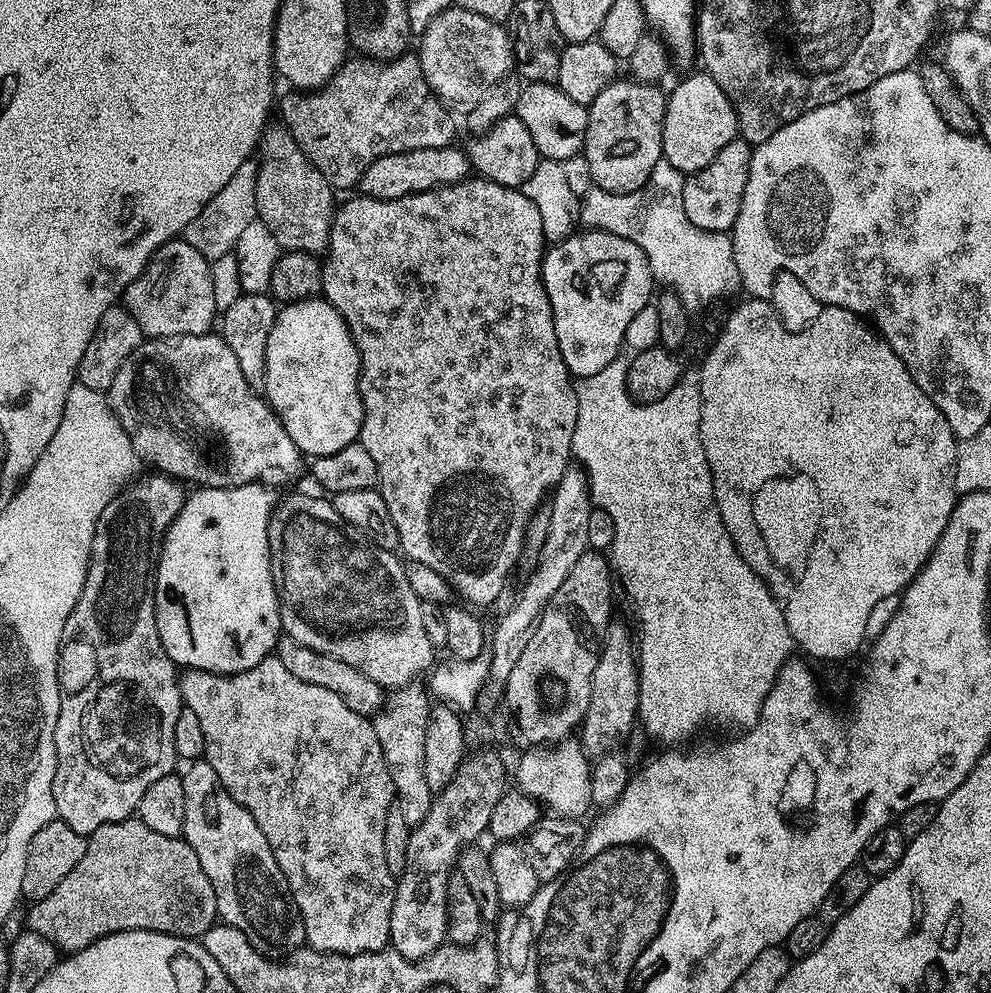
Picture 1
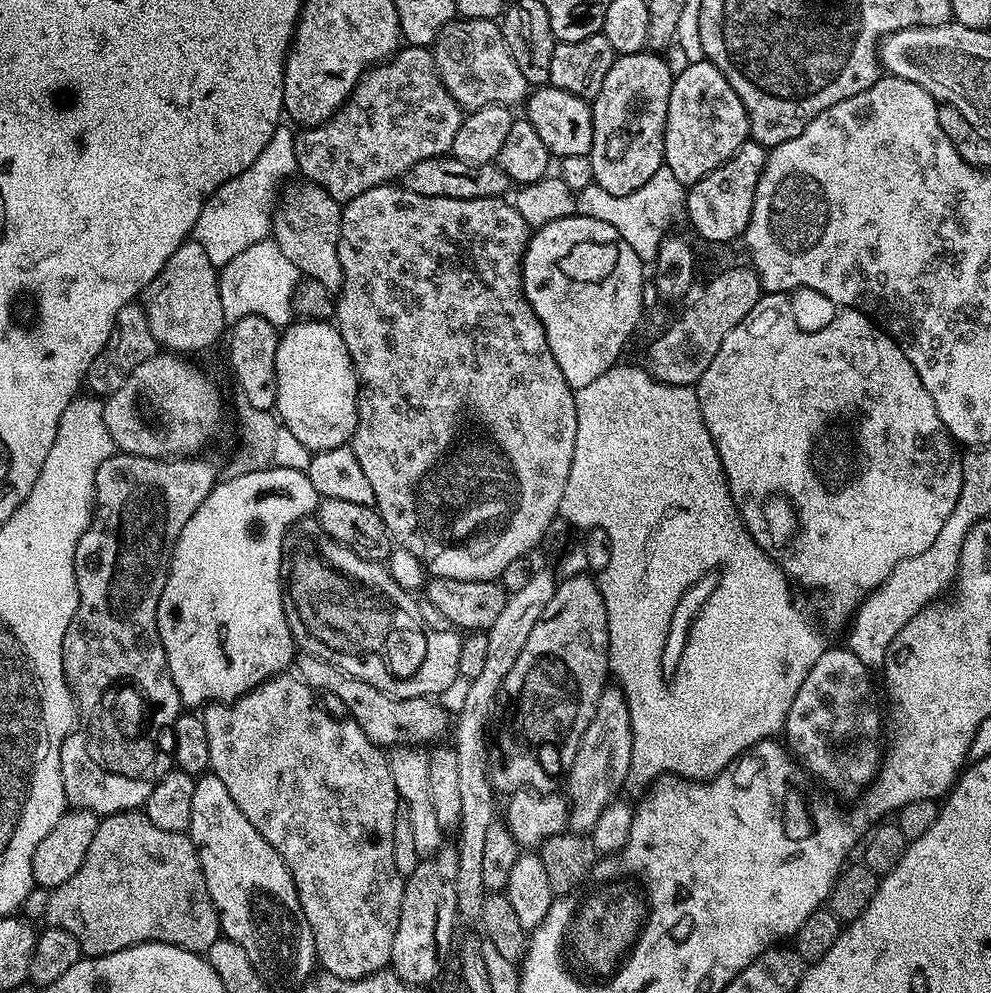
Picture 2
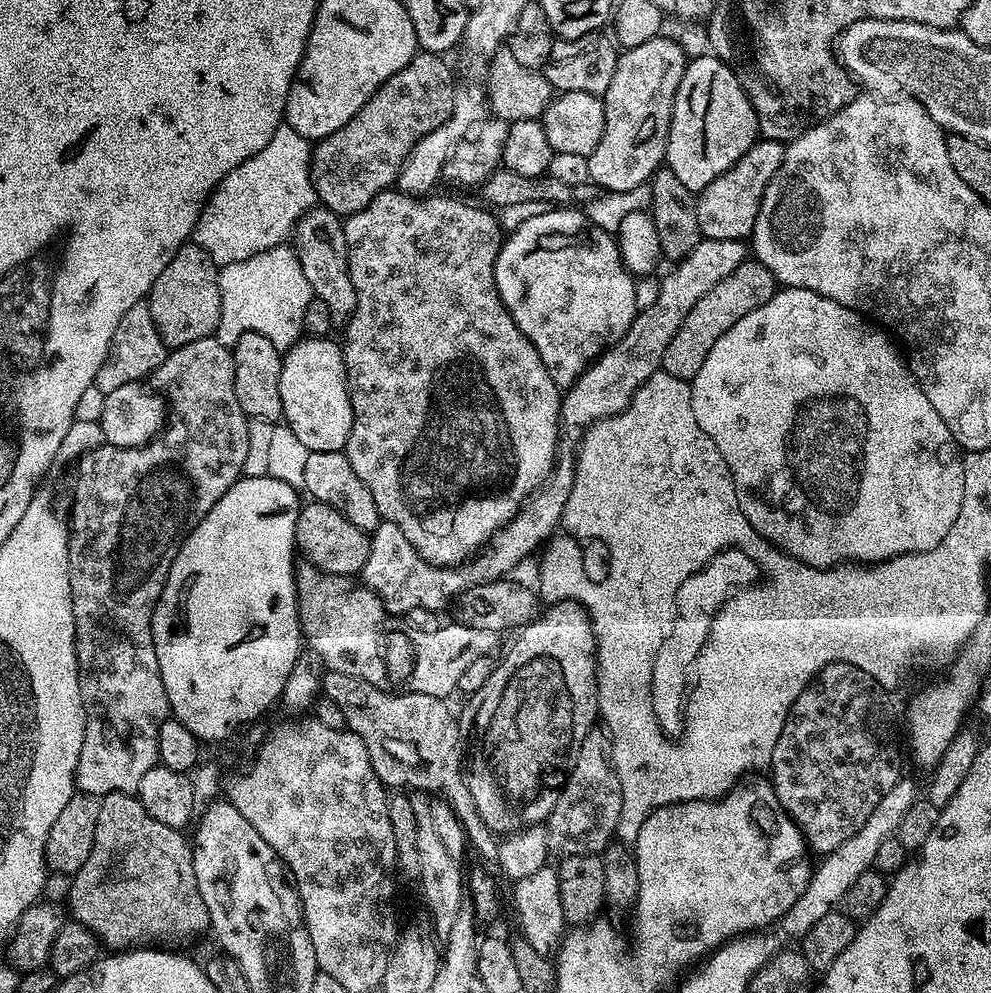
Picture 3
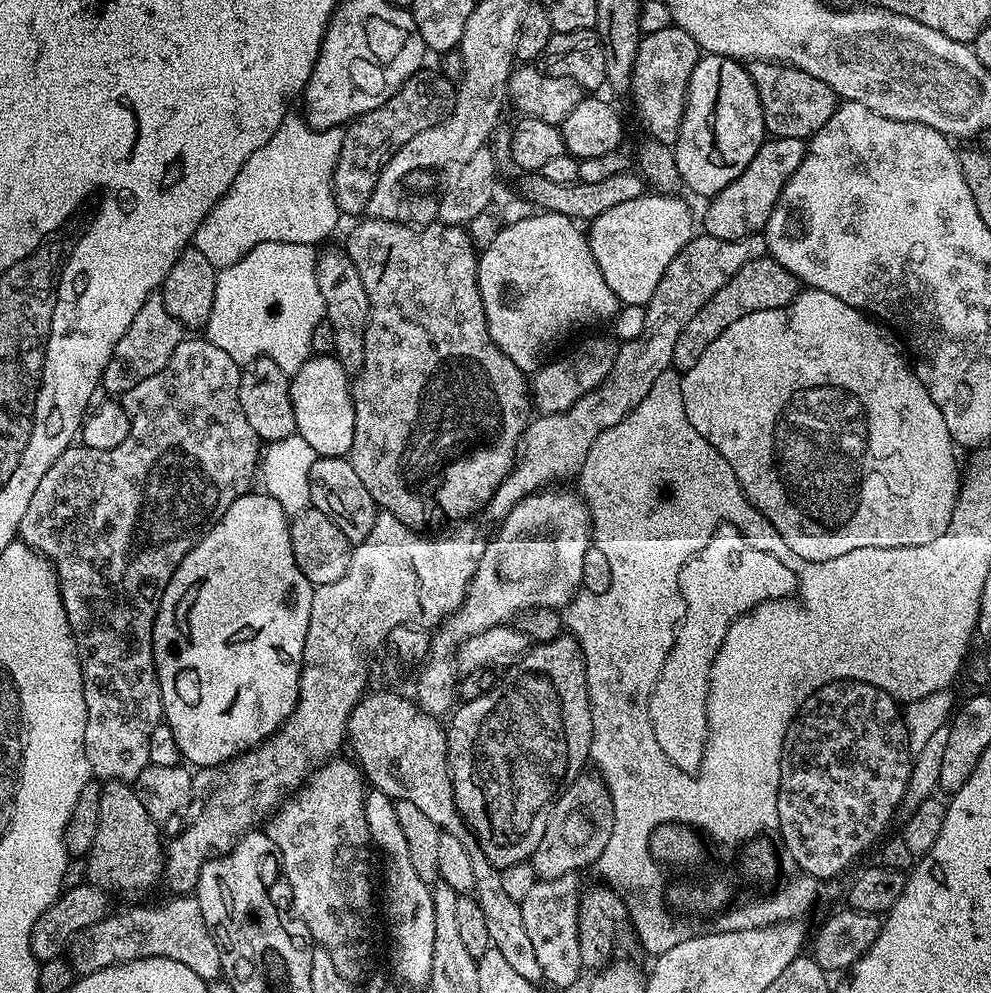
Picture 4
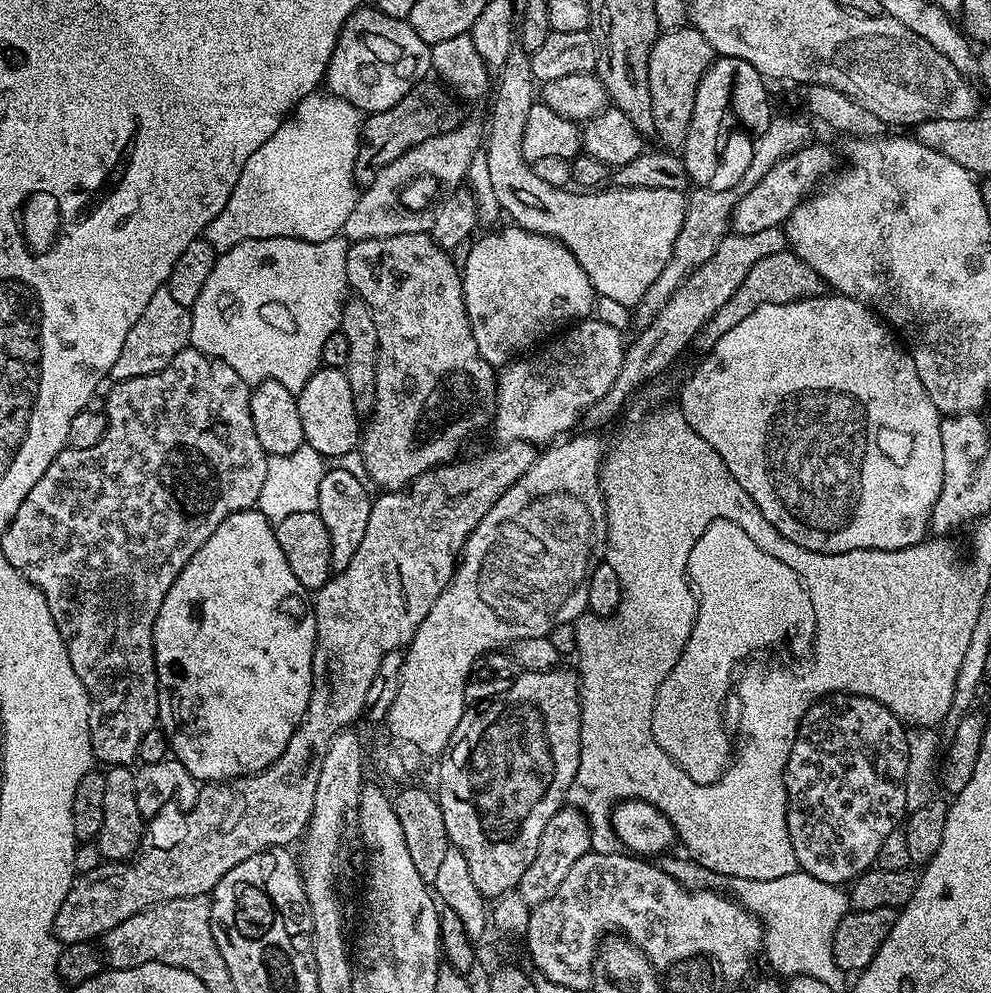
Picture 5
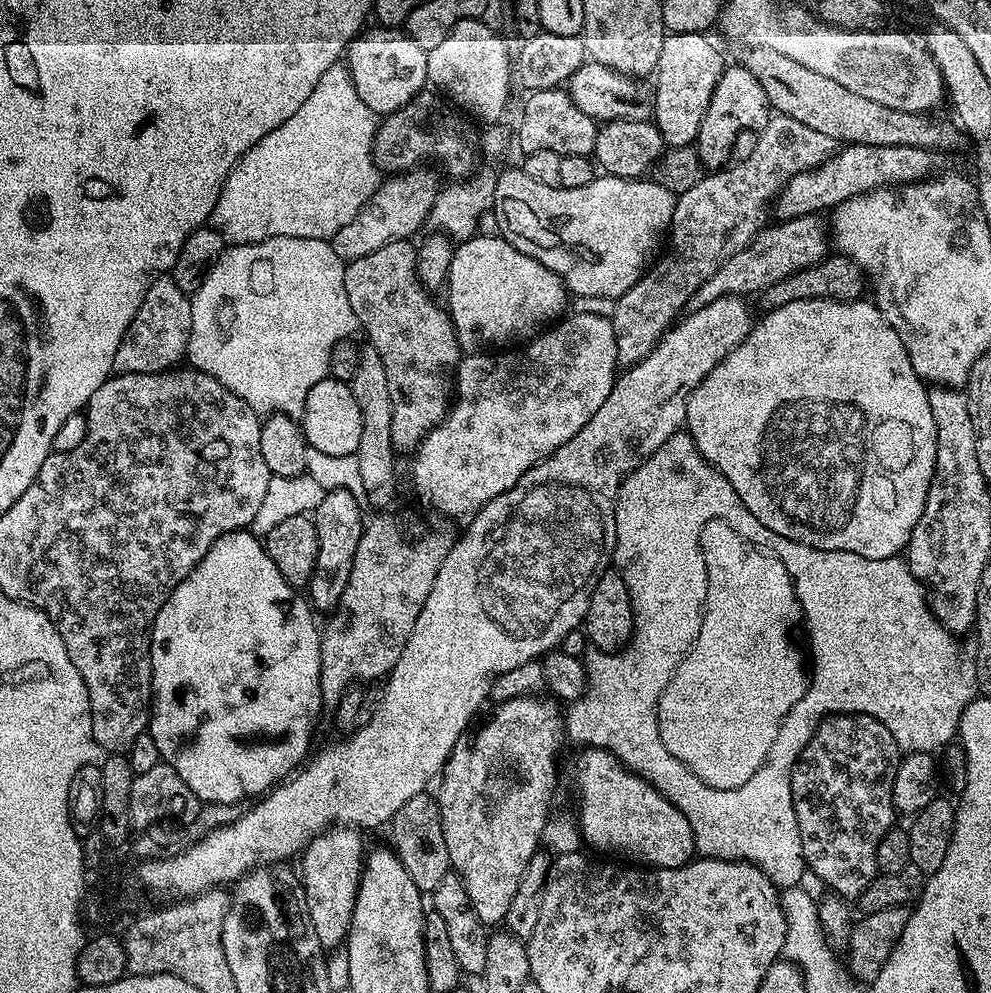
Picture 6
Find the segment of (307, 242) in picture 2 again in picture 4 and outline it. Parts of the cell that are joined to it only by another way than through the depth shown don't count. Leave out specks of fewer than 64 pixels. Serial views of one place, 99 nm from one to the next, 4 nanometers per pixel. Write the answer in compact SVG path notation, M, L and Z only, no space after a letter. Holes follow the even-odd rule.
M343 247L328 248L316 257L318 290L322 290L324 315L334 330L335 357L349 373L359 373L364 363L364 331L368 325L368 295L354 262Z

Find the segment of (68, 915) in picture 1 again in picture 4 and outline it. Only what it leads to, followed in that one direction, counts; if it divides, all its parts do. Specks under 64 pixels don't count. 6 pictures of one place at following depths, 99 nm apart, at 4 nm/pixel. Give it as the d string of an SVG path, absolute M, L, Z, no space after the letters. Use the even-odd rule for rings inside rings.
M106 780L100 784L100 817L98 818L98 834L94 834L94 846L87 854L87 883L97 888L113 890L121 888L124 892L144 892L156 883L161 883L164 875L165 841L160 841L157 821L146 814L146 806L138 802L135 787L126 780Z

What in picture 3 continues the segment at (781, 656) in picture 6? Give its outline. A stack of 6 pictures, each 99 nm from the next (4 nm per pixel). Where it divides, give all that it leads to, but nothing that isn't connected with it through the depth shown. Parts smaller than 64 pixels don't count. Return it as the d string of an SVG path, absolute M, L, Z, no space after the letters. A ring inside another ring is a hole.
M723 548L710 558L710 562L706 562L697 572L690 574L690 578L686 578L682 586L678 586L676 617L670 626L670 634L666 634L666 642L662 642L662 646L658 646L658 654L654 654L652 671L654 718L660 723L660 728L665 734L673 734L672 732L676 734L681 731L685 701L689 698L690 673L700 656L703 644L708 640L715 616L737 589L755 584L757 580L757 566L742 549Z

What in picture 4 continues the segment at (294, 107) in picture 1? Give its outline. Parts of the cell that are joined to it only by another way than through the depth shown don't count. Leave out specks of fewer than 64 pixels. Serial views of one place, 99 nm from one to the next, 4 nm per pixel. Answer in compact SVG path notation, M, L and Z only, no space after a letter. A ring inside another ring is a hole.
M428 71L417 72L378 110L357 116L347 125L348 137L340 141L340 155L332 173L332 187L341 209L367 205L380 172L393 154L411 140L413 133L438 126L454 110L457 85L443 71Z

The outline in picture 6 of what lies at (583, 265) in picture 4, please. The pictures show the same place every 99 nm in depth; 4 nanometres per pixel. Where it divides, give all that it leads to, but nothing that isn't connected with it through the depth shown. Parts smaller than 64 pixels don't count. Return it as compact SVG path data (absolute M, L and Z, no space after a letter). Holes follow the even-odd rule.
M477 234L468 241L455 245L446 283L447 290L446 311L452 318L456 337L461 349L464 350L471 349L468 348L471 344L476 350L495 348L504 350L509 346L523 345L533 336L539 336L553 322L559 321L570 304L570 292L558 274L547 269L542 262L516 249L500 234L494 236Z

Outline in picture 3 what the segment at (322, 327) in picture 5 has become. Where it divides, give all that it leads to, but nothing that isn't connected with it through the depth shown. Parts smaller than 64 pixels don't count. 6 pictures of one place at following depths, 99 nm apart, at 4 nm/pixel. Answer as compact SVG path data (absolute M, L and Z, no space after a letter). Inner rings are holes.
M295 247L271 248L262 254L254 254L254 258L223 265L219 273L222 314L214 333L217 340L231 346L237 344L247 332L257 332L266 334L266 338L270 338L270 342L274 342L276 348L287 350L301 339L304 332L306 306L310 306L314 297L310 282L306 282L306 274L302 274L302 262L298 262Z

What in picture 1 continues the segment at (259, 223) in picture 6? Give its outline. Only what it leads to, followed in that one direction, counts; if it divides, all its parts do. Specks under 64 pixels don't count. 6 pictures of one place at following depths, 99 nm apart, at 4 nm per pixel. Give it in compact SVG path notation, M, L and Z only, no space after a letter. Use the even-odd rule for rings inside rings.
M255 159L242 162L242 166L238 166L238 174L234 174L234 178L230 178L230 182L226 182L226 186L222 186L222 190L218 190L210 202L206 202L202 214L198 214L198 218L194 218L194 222L183 230L183 240L194 246L194 250L198 250L198 254L205 256L209 262L217 262L227 252L229 255L235 249L238 238L242 238L242 230L257 219L256 165Z

